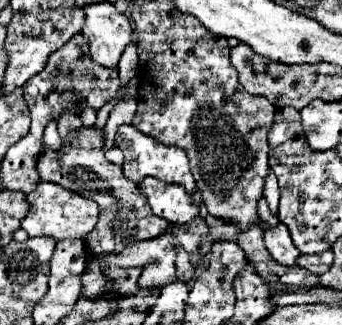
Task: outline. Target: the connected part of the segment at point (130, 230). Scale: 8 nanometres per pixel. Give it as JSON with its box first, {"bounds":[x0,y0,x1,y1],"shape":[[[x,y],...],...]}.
{"bounds":[37,128,169,254],"shape":[[[81,128],[79,132],[75,132],[73,140],[65,142],[65,148],[61,152],[45,150],[37,162],[37,170],[41,180],[79,192],[83,198],[91,198],[99,204],[99,222],[93,232],[85,236],[85,244],[93,254],[121,252],[125,242],[151,240],[153,236],[161,236],[161,232],[169,228],[167,220],[153,216],[149,202],[145,200],[145,196],[141,196],[141,190],[123,176],[123,170],[105,158],[103,134],[95,128]]]}

